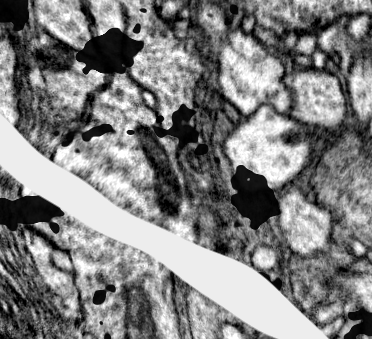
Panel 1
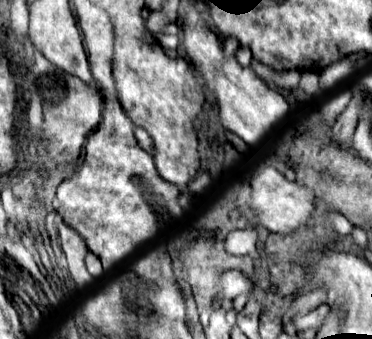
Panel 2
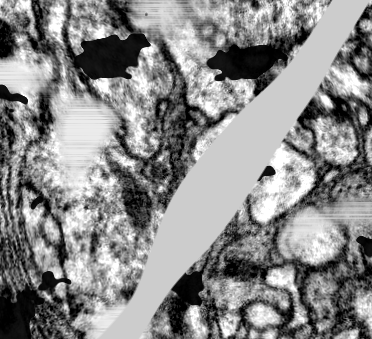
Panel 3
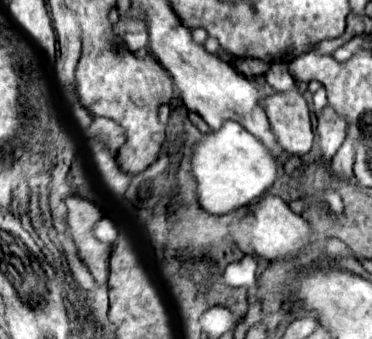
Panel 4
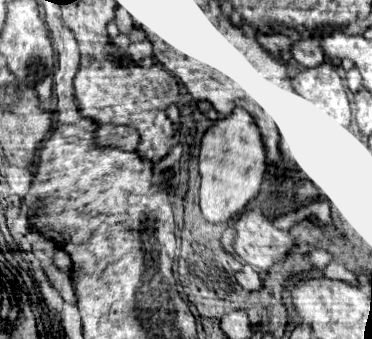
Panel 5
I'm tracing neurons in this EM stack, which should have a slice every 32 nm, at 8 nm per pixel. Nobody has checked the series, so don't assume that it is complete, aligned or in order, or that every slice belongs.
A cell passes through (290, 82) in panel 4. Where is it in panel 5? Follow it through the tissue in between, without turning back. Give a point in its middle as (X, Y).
(309, 52)

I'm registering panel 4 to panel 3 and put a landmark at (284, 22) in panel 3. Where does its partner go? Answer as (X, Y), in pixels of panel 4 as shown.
(288, 31)

